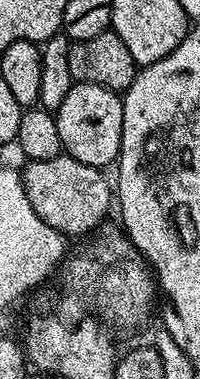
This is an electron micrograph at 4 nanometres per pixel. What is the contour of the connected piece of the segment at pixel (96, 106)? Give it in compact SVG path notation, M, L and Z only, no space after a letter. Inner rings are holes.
M76 82L67 91L67 99L55 111L59 123L62 150L79 163L98 167L112 166L121 154L123 139L123 100L114 90L95 83Z

